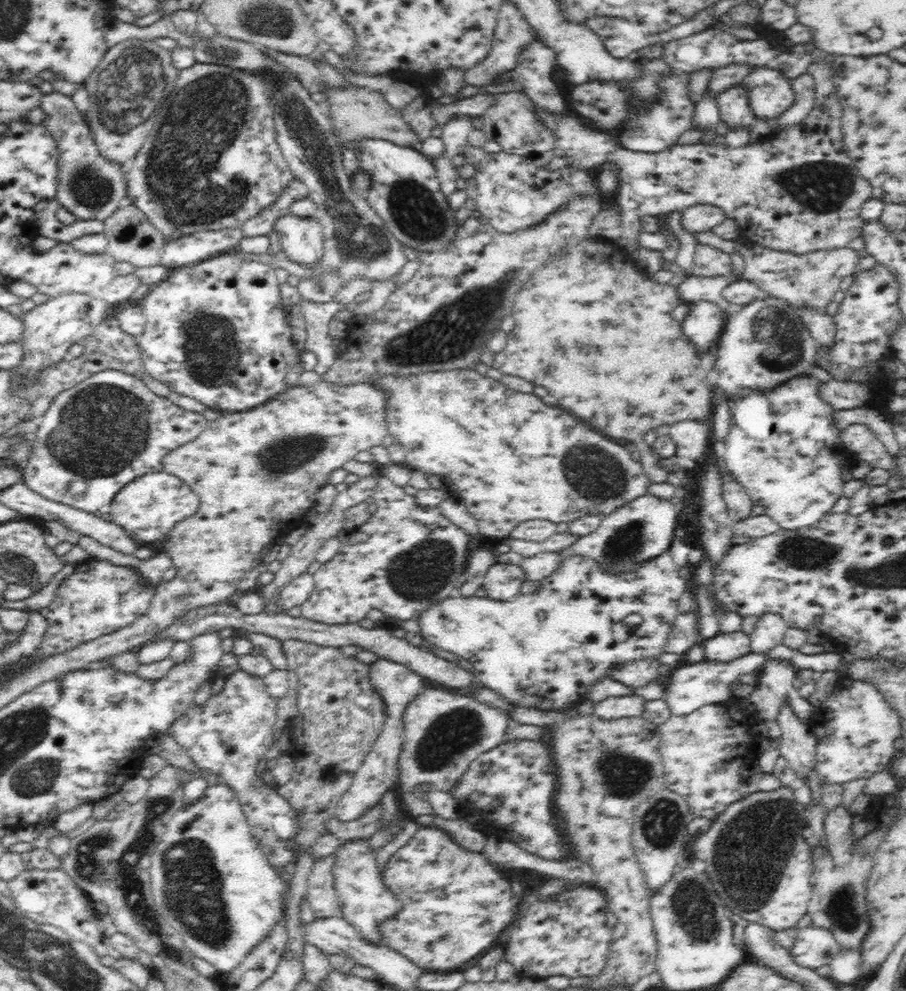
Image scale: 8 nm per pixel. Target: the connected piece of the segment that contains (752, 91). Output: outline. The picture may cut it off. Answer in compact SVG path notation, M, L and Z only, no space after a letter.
M754 67L742 85L757 119L779 117L795 100L791 82L772 67Z

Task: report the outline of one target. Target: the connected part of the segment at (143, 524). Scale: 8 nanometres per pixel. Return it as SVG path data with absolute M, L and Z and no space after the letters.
M154 472L128 482L108 508L115 524L124 528L128 536L138 540L138 543L142 542L143 546L146 544L150 548L150 544L164 540L182 520L196 515L200 505L198 498L180 478L168 472Z

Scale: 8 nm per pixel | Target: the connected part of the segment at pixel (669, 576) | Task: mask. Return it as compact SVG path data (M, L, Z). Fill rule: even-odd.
M679 551L666 552L642 564L638 572L622 576L600 572L598 564L592 560L572 556L563 562L552 576L536 582L534 586L540 588L534 594L516 596L512 602L455 595L432 604L417 616L420 625L418 639L459 662L472 662L472 666L466 665L474 680L500 693L510 703L541 711L566 711L562 708L570 708L580 702L580 696L586 696L600 678L608 678L618 664L640 659L658 660L671 632L670 624L679 614L676 602L690 589L686 580L682 580L682 576L690 576L690 570L682 574L685 565ZM646 610L670 610L670 622L662 624L658 634L652 638L636 634L626 638L626 642L616 642L612 638L610 626L620 622L620 616ZM518 690L524 692L526 698L520 698ZM532 694L540 698L530 698Z

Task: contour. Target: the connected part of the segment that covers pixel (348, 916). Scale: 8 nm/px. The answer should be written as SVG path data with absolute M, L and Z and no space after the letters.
M352 840L336 848L334 862L334 887L340 902L340 915L346 919L364 940L381 944L380 924L392 918L400 908L398 896L394 896L382 881L381 868L376 860L376 850L369 847L368 840Z

